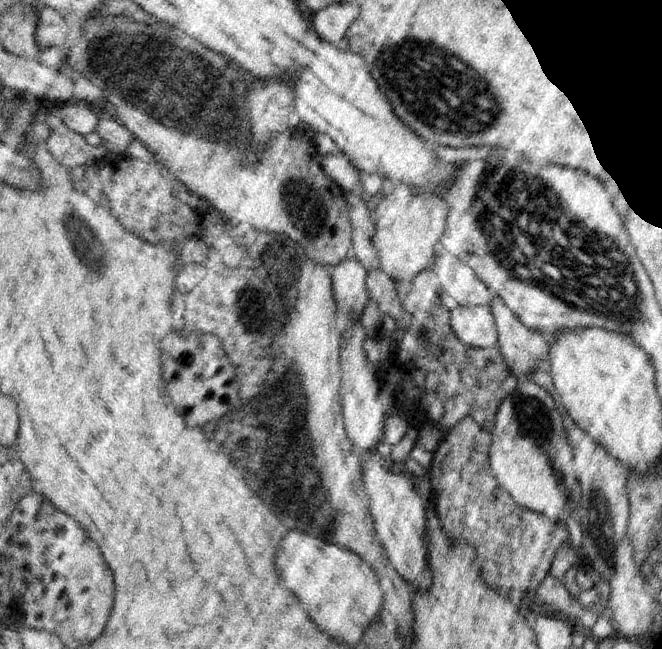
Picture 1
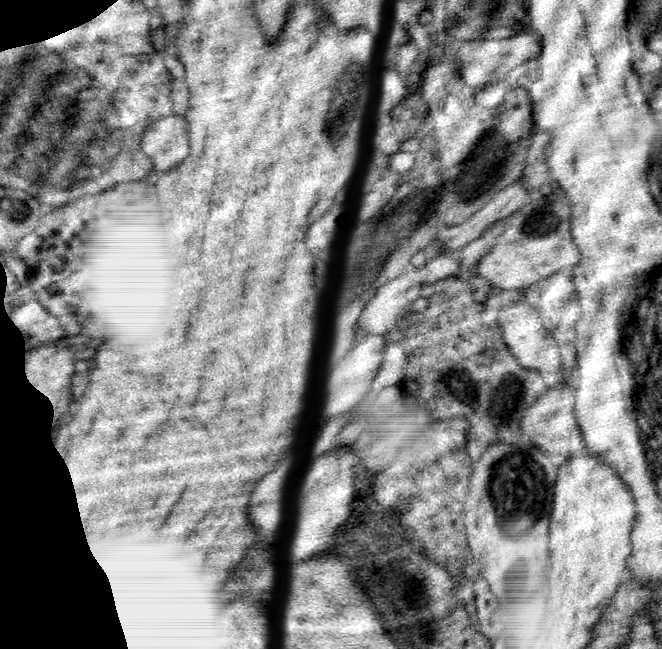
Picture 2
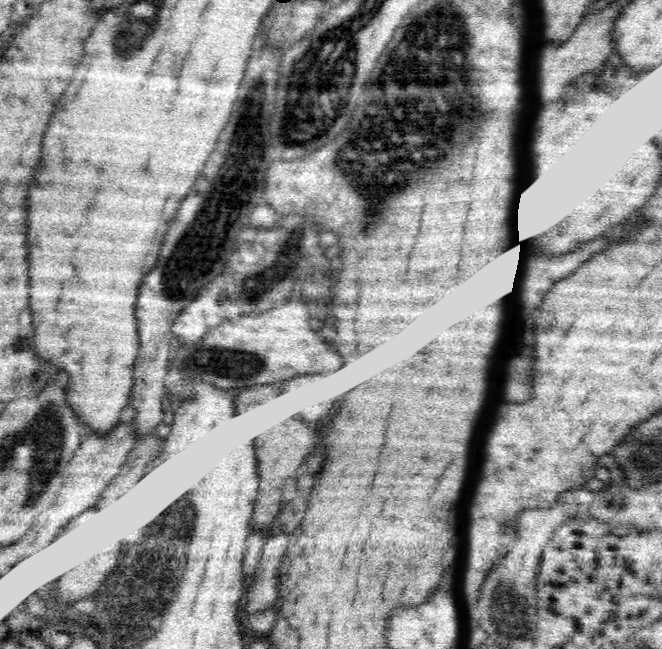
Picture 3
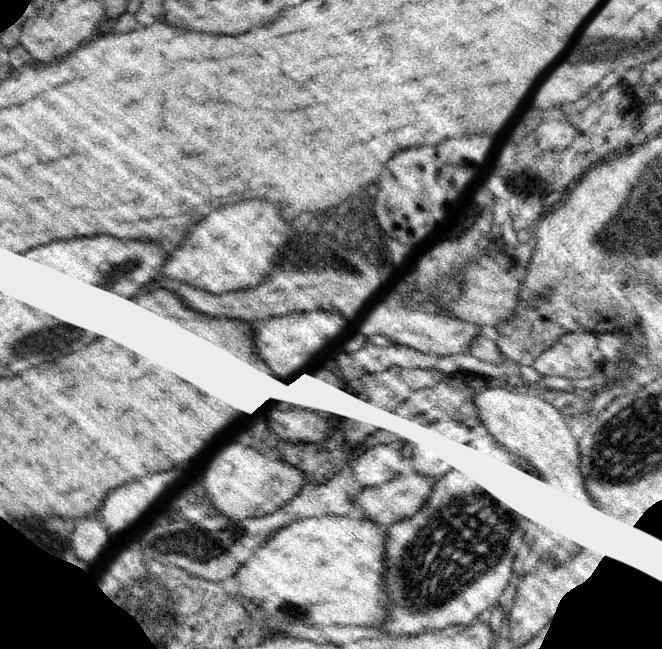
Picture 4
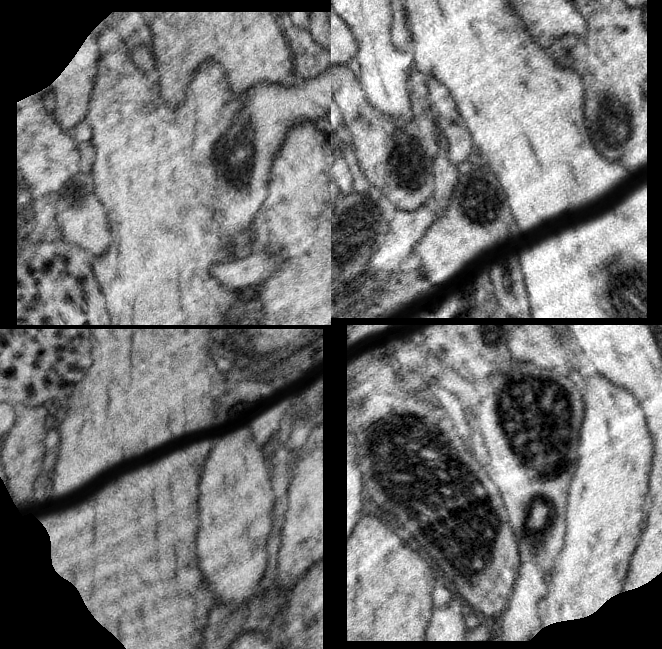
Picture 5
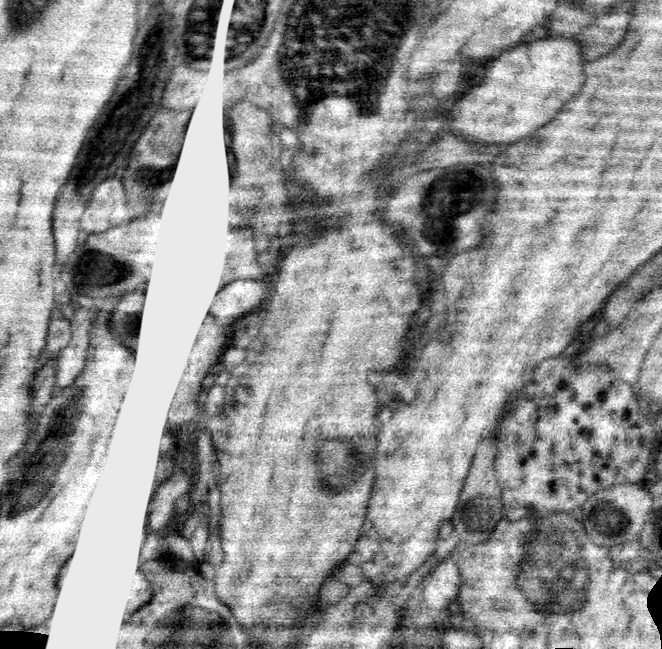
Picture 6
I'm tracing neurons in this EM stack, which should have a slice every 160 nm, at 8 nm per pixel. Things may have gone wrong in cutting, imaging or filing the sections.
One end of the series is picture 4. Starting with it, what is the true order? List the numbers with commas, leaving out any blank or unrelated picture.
4, 1, 2, 5, 6, 3

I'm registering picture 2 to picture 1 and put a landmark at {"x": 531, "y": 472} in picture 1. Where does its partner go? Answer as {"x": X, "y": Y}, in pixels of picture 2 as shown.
{"x": 499, "y": 525}

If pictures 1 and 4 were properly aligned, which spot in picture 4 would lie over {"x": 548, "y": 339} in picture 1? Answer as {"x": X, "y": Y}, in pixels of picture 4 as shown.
{"x": 352, "y": 522}

